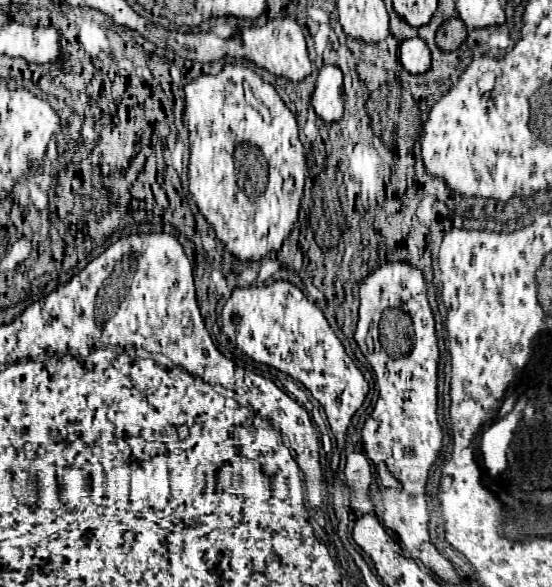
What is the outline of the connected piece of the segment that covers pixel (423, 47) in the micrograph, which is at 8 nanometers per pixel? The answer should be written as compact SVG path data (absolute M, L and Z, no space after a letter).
M421 38L405 40L399 48L399 58L409 74L423 74L431 68L431 54L425 40Z

